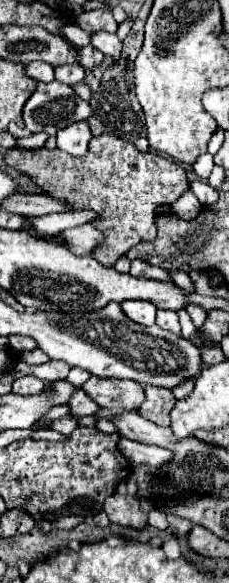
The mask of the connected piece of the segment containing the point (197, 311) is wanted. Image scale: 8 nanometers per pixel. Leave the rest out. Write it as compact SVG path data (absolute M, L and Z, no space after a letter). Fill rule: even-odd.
M190 304L188 308L188 314L190 314L190 318L192 318L192 322L200 328L202 324L204 324L204 320L208 318L208 310L204 310L202 306L198 306L198 304Z

